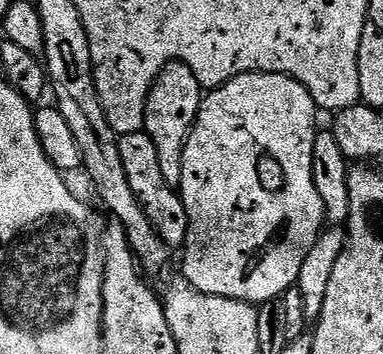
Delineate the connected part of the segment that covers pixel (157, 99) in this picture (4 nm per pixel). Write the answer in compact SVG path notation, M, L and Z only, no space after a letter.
M169 62L148 92L144 132L150 137L152 144L156 144L156 157L160 159L160 172L164 172L164 180L168 180L168 184L175 188L182 185L184 148L198 119L203 97L203 88L196 80L192 68L188 68L183 62Z

